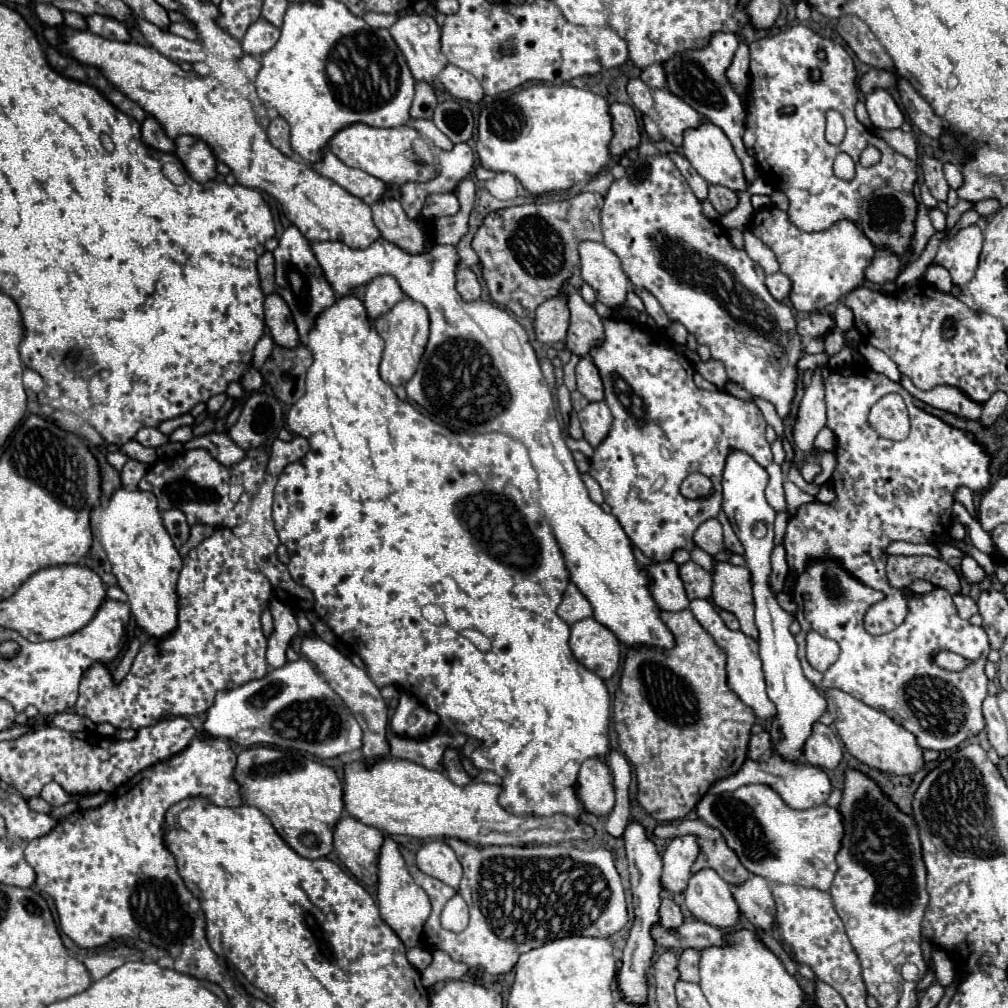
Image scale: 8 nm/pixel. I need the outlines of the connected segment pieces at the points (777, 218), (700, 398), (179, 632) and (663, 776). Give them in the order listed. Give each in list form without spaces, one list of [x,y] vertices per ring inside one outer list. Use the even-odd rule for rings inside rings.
[[[774,206],[754,212],[750,220],[750,232],[770,246],[780,262],[780,272],[792,280],[792,292],[788,298],[798,312],[824,310],[824,306],[844,298],[850,290],[864,282],[864,268],[876,254],[870,240],[848,220],[836,222],[830,230],[808,234],[790,224],[786,212]]]
[[[606,318],[604,330],[604,344],[592,348],[590,356],[600,370],[606,394],[604,402],[608,404],[614,422],[606,440],[594,450],[594,456],[590,460],[590,476],[600,484],[604,500],[612,508],[612,514],[618,518],[634,546],[638,546],[648,558],[656,562],[672,560],[672,554],[680,548],[690,552],[694,548],[694,532],[708,518],[718,518],[724,526],[726,550],[730,550],[732,554],[744,554],[744,546],[736,538],[722,510],[720,476],[724,472],[724,460],[728,458],[728,452],[732,452],[732,448],[748,452],[760,466],[768,466],[772,462],[770,444],[764,438],[766,420],[760,414],[758,406],[754,402],[744,402],[728,392],[710,392],[698,388],[692,380],[694,364],[690,364],[674,348],[662,346],[654,334],[646,332],[646,328],[638,324]],[[692,472],[700,472],[712,480],[714,496],[710,496],[708,500],[688,500],[680,494],[682,480]]]
[[[228,528],[216,530],[202,544],[192,548],[184,556],[184,566],[178,578],[178,628],[170,638],[158,642],[150,638],[134,658],[132,670],[116,686],[108,670],[94,664],[80,682],[80,696],[76,712],[90,718],[92,722],[110,722],[114,728],[154,726],[156,722],[170,716],[198,716],[212,706],[216,692],[238,688],[248,680],[262,678],[268,672],[266,664],[266,636],[260,628],[260,614],[268,606],[272,586],[254,562],[254,552],[232,534]]]
[[[682,610],[682,612],[662,612],[662,620],[666,622],[666,626],[672,630],[674,638],[676,638],[676,646],[672,650],[662,650],[662,648],[642,648],[642,650],[630,650],[622,668],[622,678],[620,678],[620,688],[616,690],[614,696],[614,730],[618,734],[618,744],[620,750],[624,752],[624,756],[634,764],[636,768],[636,778],[638,778],[638,802],[644,810],[648,810],[648,814],[656,820],[656,822],[674,822],[684,818],[690,810],[696,808],[696,804],[700,802],[700,798],[708,792],[708,788],[726,776],[732,776],[740,770],[740,766],[746,760],[748,754],[748,742],[752,736],[752,726],[756,722],[756,716],[752,712],[752,708],[748,708],[730,688],[726,682],[726,652],[714,642],[714,638],[700,626],[700,622],[694,618],[694,614],[690,610]]]

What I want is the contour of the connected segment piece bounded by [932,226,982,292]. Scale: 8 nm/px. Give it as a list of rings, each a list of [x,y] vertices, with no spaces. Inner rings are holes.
[[[978,226],[960,230],[948,242],[942,242],[932,264],[946,268],[952,276],[952,284],[966,292],[968,280],[972,280],[982,250],[982,232]]]

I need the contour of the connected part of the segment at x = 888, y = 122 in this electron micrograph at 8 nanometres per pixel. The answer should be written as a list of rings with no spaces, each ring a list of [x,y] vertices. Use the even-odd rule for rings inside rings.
[[[877,89],[865,98],[866,110],[870,120],[880,130],[896,130],[904,122],[904,114],[900,112],[898,104],[891,94],[884,89]]]

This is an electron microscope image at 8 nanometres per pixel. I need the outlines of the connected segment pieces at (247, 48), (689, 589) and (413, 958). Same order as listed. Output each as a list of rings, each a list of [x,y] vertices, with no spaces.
[[[258,18],[248,28],[246,36],[242,38],[242,50],[252,56],[262,56],[276,44],[278,38],[280,38],[280,30],[276,26],[272,26],[270,22],[266,22],[264,18]]]
[[[686,562],[680,566],[680,578],[684,580],[684,588],[690,600],[694,598],[712,598],[712,574],[694,562]]]
[[[412,948],[408,950],[408,962],[416,968],[416,970],[424,970],[428,966],[428,962],[432,960],[428,954],[428,948]]]

